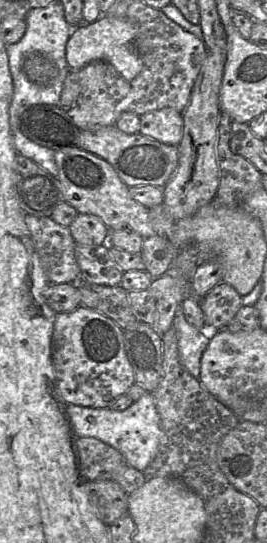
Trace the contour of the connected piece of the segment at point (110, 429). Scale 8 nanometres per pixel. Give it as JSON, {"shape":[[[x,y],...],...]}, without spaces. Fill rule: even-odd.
{"shape":[[[147,392],[122,411],[111,408],[92,408],[76,404],[65,405],[74,437],[94,437],[118,450],[126,463],[143,471],[158,452],[161,441],[160,417],[154,397]]]}

